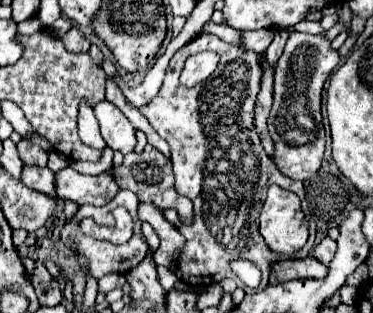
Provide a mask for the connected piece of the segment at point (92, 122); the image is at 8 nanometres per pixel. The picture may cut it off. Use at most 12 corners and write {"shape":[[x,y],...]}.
{"shape":[[88,100],[80,102],[78,132],[82,142],[104,148],[98,120]]}

